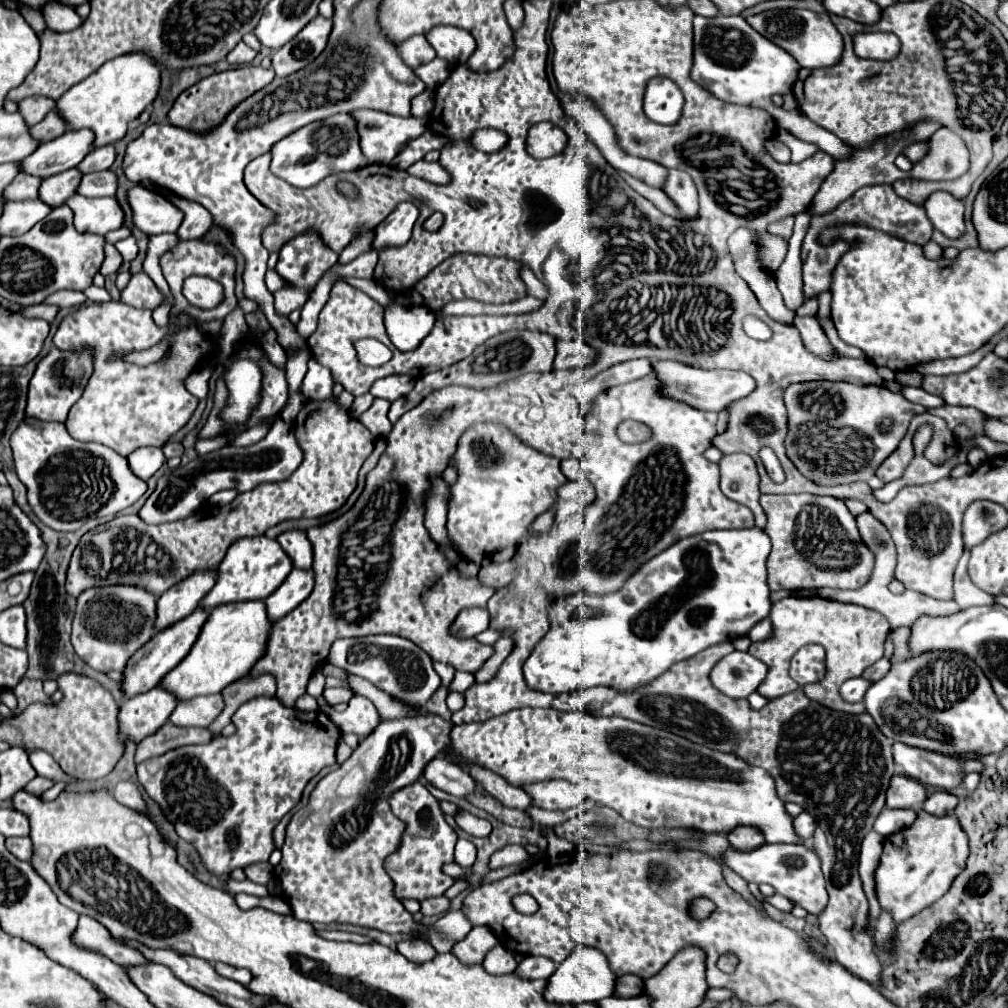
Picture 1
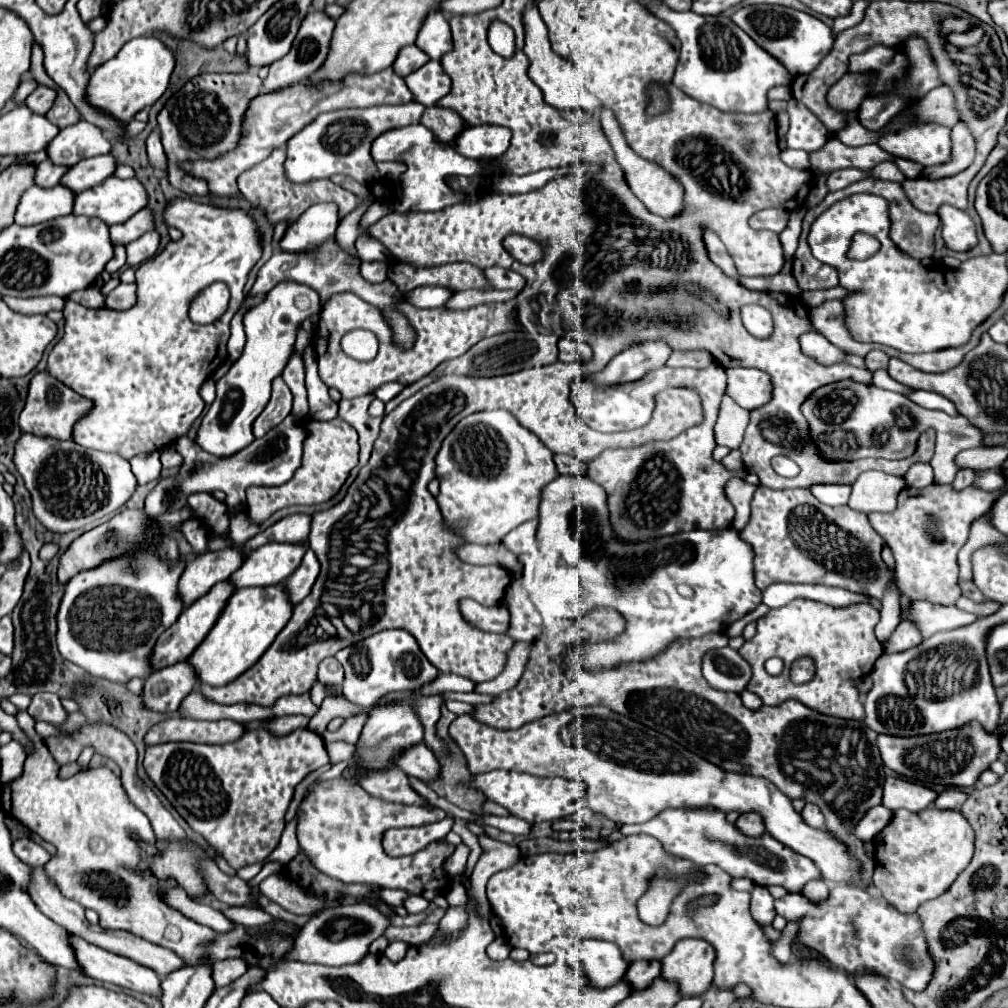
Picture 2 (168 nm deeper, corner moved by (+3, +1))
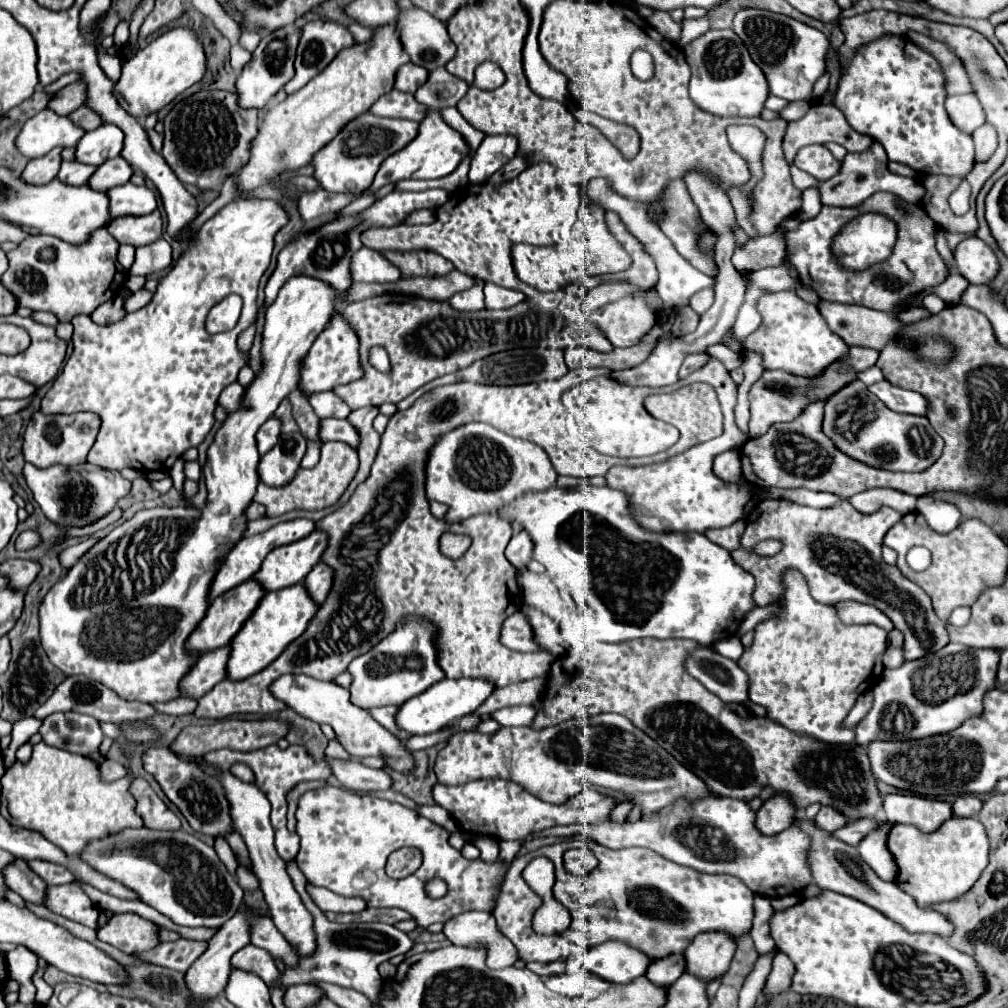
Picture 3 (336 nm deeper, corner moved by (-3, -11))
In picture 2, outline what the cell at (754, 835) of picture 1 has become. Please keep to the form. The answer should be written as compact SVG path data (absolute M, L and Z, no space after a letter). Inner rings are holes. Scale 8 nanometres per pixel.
M745 812L745 814L741 814L739 820L737 820L737 828L745 836L761 836L761 832L765 832L763 818L757 812Z

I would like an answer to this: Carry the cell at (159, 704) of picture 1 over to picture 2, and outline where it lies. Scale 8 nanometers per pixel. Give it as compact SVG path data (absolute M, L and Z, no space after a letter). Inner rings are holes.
M187 660L161 668L153 672L153 678L145 680L145 692L143 692L145 706L157 712L175 712L181 700L189 692L193 692L197 682L199 682L197 672Z

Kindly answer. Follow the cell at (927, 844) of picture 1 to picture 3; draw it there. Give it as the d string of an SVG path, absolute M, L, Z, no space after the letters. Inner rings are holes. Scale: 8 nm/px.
M949 818L935 832L919 832L915 826L895 824L889 832L887 848L899 868L895 884L909 896L915 896L919 908L931 908L939 902L955 900L965 894L987 866L989 840L977 818Z

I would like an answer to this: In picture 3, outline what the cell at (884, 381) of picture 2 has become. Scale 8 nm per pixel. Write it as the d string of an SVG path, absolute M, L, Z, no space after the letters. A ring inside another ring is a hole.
M873 366L873 368L865 370L865 372L861 372L861 374L859 374L859 380L863 380L867 386L871 386L873 382L883 380L883 374L881 374L881 370L879 370L877 366Z

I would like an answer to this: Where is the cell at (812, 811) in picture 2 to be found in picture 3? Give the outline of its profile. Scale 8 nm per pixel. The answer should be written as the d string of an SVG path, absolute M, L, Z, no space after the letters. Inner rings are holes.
M821 806L819 814L815 816L815 824L817 824L817 828L821 828L821 830L835 832L835 830L843 828L843 824L847 824L847 818L843 818L843 814L839 814L835 808Z

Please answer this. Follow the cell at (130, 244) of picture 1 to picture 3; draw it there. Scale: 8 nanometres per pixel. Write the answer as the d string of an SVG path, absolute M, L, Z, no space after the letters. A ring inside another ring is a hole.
M155 240L147 246L139 246L135 252L135 264L131 266L129 274L139 276L153 276L167 270L171 264L171 246L167 240Z

